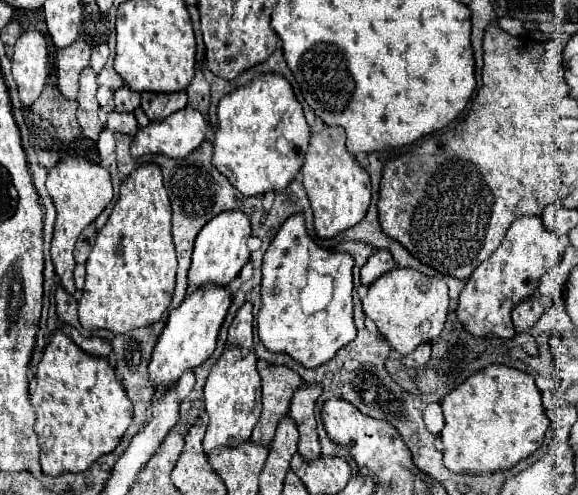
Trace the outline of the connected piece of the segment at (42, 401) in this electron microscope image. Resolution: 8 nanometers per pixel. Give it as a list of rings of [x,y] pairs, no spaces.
[[[58,332],[44,350],[44,356],[38,364],[36,390],[32,392],[32,406],[36,412],[34,432],[40,444],[40,464],[42,472],[48,476],[88,470],[100,456],[114,452],[132,422],[132,402],[116,380],[116,374],[108,366],[108,360],[88,356],[64,332]]]

